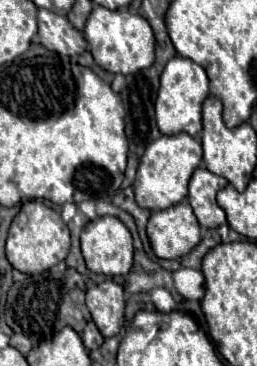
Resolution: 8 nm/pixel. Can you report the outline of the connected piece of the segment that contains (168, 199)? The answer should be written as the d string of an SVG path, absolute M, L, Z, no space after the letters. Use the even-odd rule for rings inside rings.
M187 132L175 134L175 136L161 136L155 142L151 142L141 156L137 176L133 182L135 190L135 202L141 208L147 210L165 210L169 206L179 204L187 196L187 184L195 168L199 168L203 158L201 142Z

